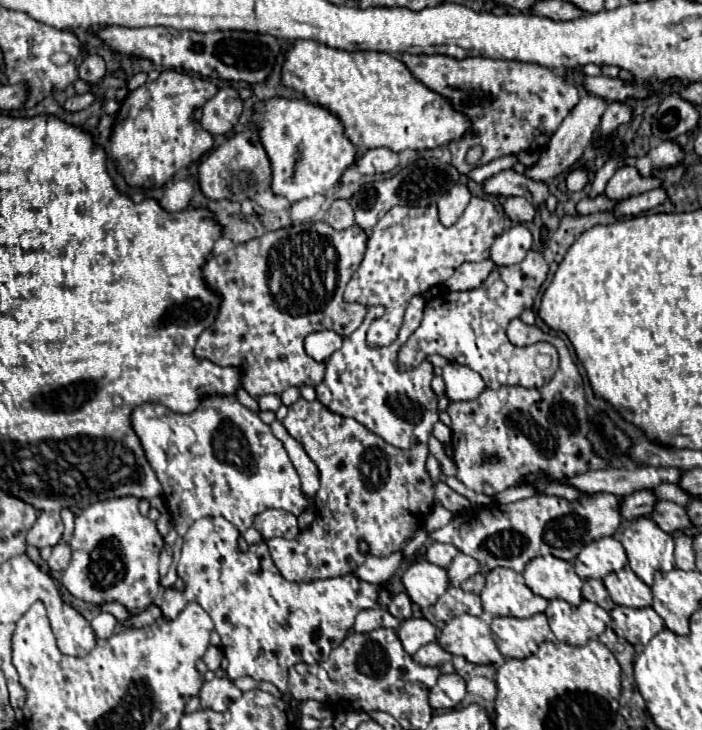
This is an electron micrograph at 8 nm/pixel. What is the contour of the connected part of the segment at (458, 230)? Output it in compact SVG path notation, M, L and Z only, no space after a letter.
M471 198L459 220L445 228L437 216L437 206L393 206L369 236L367 252L357 272L345 288L347 302L365 306L383 306L385 314L370 325L366 340L371 347L393 343L403 322L407 302L443 284L463 262L481 262L489 258L489 248L503 234L503 222L487 198Z

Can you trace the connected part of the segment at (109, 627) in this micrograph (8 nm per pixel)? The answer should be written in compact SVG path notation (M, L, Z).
M99 612L93 620L91 620L91 626L97 634L97 638L109 638L113 634L113 628L115 628L115 616L109 614L109 612Z

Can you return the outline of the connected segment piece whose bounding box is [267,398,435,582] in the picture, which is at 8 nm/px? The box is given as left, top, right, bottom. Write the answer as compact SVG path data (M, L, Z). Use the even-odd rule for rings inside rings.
M299 398L289 406L289 414L285 416L283 426L297 442L303 444L309 458L317 464L321 488L315 494L315 522L311 528L301 530L295 540L267 540L271 558L281 576L289 582L311 582L345 576L365 562L365 554L359 550L359 542L367 542L369 554L373 556L389 556L393 552L401 552L407 540L423 526L435 502L433 480L425 468L429 448L425 444L417 444L409 450L395 448L357 420L331 412L319 400L307 402L305 398Z

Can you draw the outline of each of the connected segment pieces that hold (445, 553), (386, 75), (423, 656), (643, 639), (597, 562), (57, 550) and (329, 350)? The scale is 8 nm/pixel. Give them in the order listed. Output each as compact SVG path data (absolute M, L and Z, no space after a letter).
M433 542L427 550L425 550L425 556L431 564L437 564L437 566L449 566L451 560L459 554L459 550L451 544L439 544L439 542Z
M297 40L291 44L291 48L285 54L285 62L281 68L281 84L303 94L311 104L323 106L331 114L335 114L343 124L345 136L359 150L383 146L393 152L401 152L409 148L421 152L427 148L445 146L451 140L461 138L471 126L463 114L455 112L443 96L439 96L437 92L429 90L419 80L415 80L413 74L407 70L407 66L399 58L393 58L391 54L347 52L347 50L329 48L313 40Z
M431 642L431 644L425 644L423 648L419 648L413 654L413 660L423 666L441 666L441 664L453 660L453 654L445 652L437 642Z
M615 606L610 616L611 627L617 637L630 644L647 644L657 632L665 628L663 618L653 608Z
M613 536L591 542L575 558L575 570L581 578L605 578L609 572L619 572L625 564L623 544Z
M57 544L57 546L53 548L53 554L51 554L51 558L47 560L47 564L49 564L51 572L53 572L55 576L59 576L59 574L69 566L69 560L71 560L71 548L69 548L69 544Z
M323 330L323 332L315 332L309 334L305 340L305 350L315 358L315 360L327 360L335 350L339 350L341 346L341 336L337 336L331 330Z

